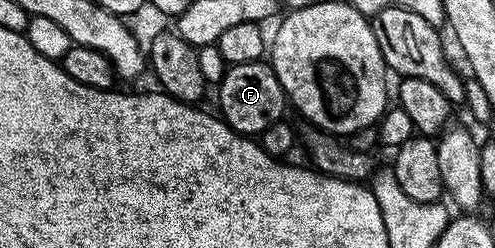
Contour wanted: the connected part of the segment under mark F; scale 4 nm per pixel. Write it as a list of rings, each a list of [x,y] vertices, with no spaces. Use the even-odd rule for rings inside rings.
[[[266,61],[227,66],[226,74],[223,75],[222,82],[217,84],[216,91],[219,107],[217,110],[221,118],[239,135],[261,137],[268,125],[287,114],[286,107],[288,111],[286,90],[280,85],[274,68]]]

